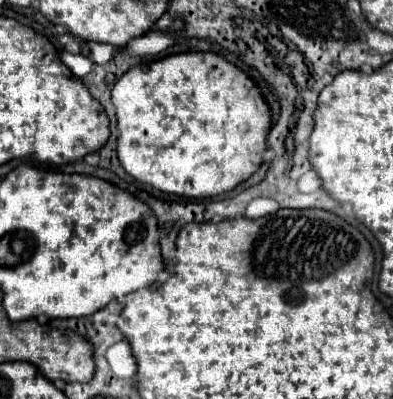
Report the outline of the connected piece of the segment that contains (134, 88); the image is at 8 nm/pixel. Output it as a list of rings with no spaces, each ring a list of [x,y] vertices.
[[[177,53],[129,69],[113,87],[111,95],[117,115],[117,157],[133,179],[163,193],[179,197],[215,197],[231,191],[237,183],[251,177],[261,165],[271,113],[257,85],[233,63],[215,53]]]

